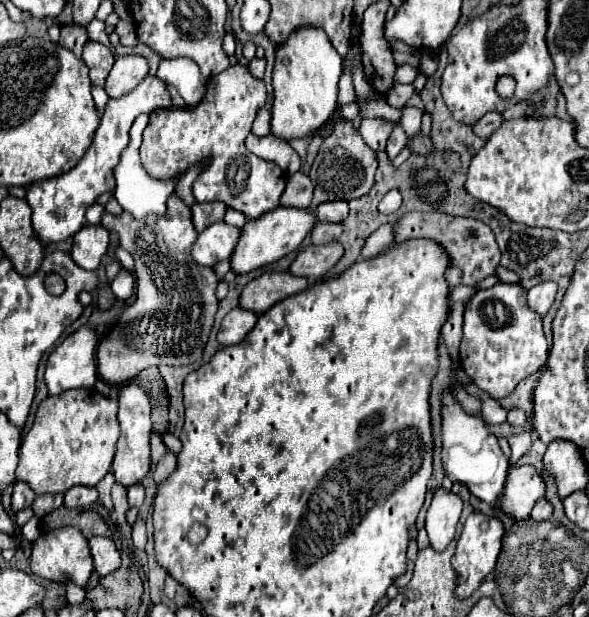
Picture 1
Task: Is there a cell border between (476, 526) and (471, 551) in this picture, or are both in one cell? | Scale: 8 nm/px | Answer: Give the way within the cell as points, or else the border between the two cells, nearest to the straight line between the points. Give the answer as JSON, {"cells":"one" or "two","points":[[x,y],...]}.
{"cells":"one","points":[[473,539]]}

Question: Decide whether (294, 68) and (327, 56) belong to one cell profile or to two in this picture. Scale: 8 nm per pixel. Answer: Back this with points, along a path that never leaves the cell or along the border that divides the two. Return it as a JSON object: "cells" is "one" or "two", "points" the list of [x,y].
{"cells":"one","points":[[311,59]]}

